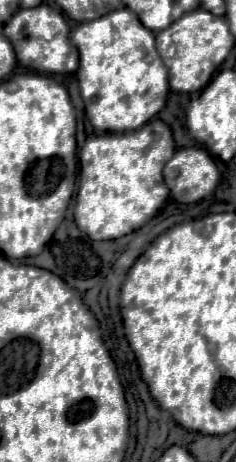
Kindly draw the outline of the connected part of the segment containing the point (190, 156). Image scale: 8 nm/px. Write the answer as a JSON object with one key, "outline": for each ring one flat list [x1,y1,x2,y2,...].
{"outline":[[181,148,163,168,165,184,177,202,199,202,209,196,217,182,219,172,205,148]]}

